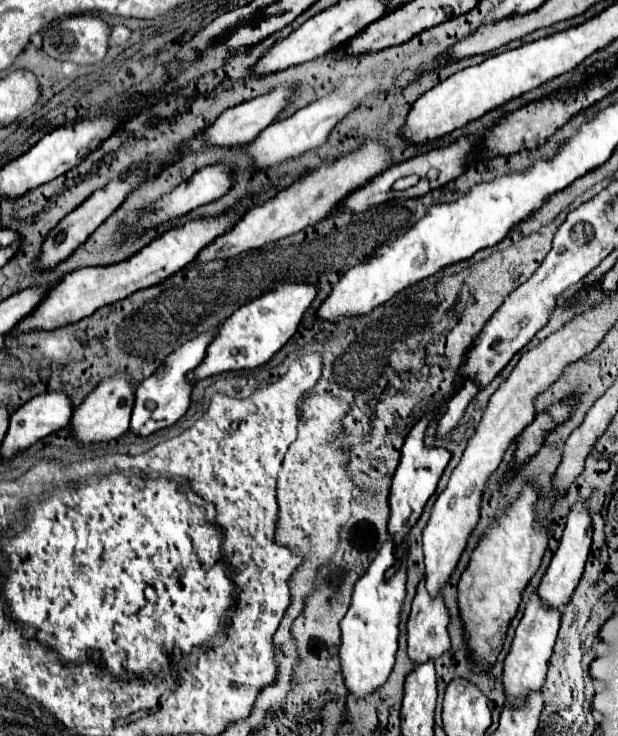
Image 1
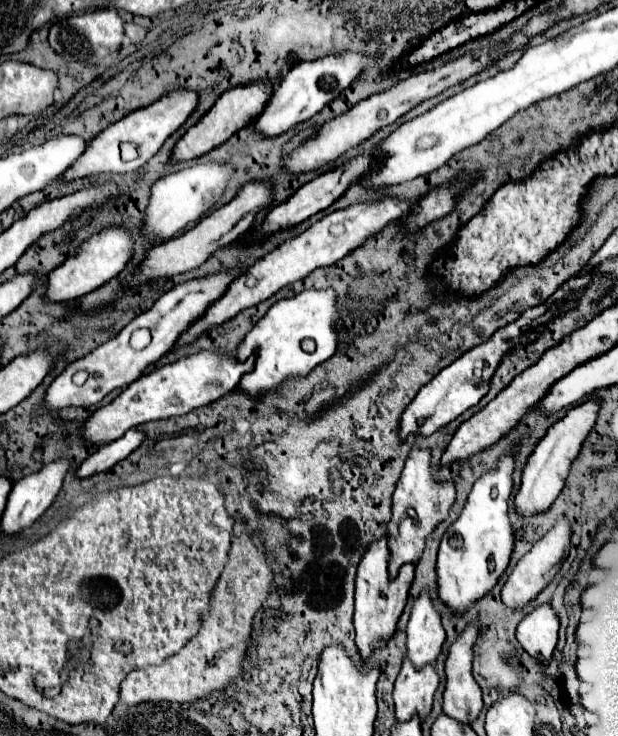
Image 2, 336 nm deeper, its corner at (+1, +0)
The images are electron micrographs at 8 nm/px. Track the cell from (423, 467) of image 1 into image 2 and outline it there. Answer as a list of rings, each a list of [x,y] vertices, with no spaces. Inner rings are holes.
[[[381,536],[379,540],[373,540],[367,546],[367,550],[365,550],[361,562],[359,562],[359,568],[357,568],[353,622],[355,622],[355,632],[357,632],[355,644],[357,644],[363,658],[367,658],[371,654],[371,650],[375,648],[377,642],[389,638],[389,634],[393,634],[393,630],[397,628],[397,620],[399,620],[399,616],[405,608],[407,594],[409,594],[409,588],[411,588],[411,582],[413,582],[413,576],[415,576],[415,566],[413,564],[407,564],[407,568],[401,568],[397,578],[389,576],[387,566],[389,566],[391,552],[387,548],[387,542],[389,542],[387,536]]]

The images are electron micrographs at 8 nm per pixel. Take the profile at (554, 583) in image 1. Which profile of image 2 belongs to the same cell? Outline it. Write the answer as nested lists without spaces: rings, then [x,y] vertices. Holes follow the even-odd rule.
[[[549,602],[533,608],[517,628],[517,640],[533,658],[547,662],[557,644],[559,616]]]

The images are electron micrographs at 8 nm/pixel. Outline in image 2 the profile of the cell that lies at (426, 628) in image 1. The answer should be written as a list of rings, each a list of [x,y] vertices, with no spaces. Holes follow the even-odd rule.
[[[407,654],[403,656],[403,668],[395,680],[393,700],[397,720],[409,720],[413,714],[419,714],[425,720],[433,706],[433,694],[439,686],[439,674],[433,664],[425,664],[417,670]]]

